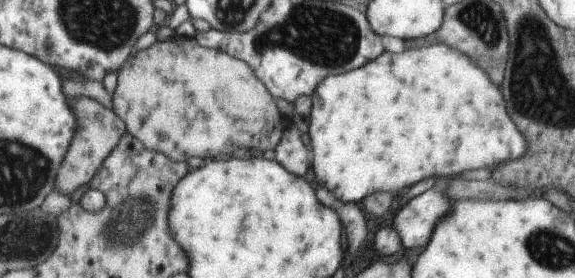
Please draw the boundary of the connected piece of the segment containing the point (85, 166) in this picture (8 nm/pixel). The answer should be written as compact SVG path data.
M88 96L72 97L71 107L72 111L75 111L79 123L78 133L63 159L59 169L58 182L55 185L55 189L64 195L74 193L76 189L80 189L82 185L88 183L96 175L96 171L100 169L104 159L116 147L122 135L128 133L126 124L119 115L114 113L113 109L102 106Z

